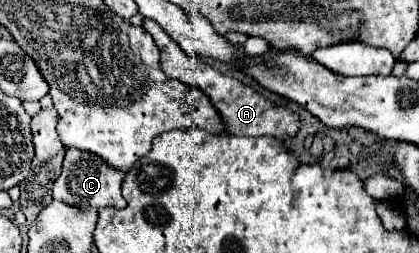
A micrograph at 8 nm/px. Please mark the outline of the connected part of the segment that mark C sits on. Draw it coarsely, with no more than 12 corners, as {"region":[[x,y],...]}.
{"region":[[67,149],[53,199],[125,209],[125,173]]}

